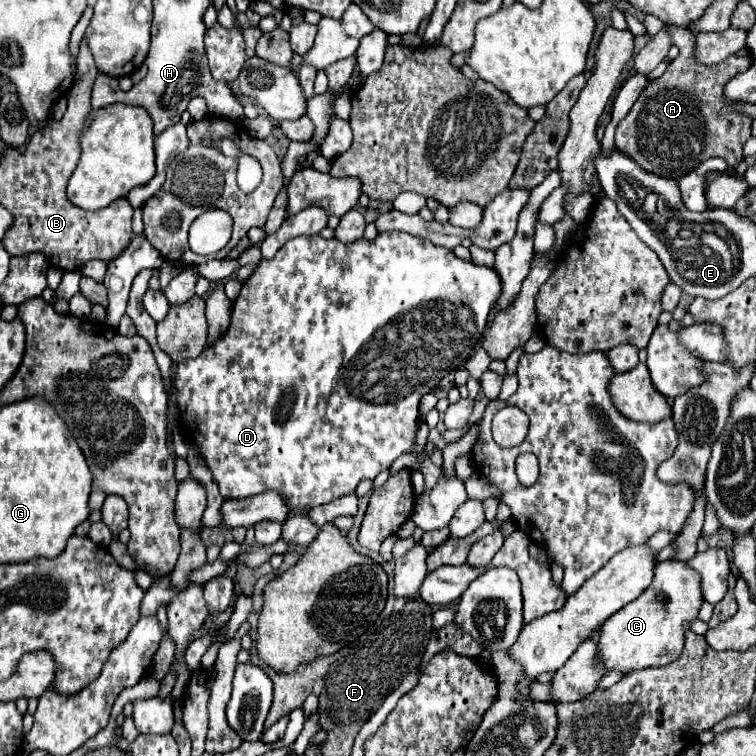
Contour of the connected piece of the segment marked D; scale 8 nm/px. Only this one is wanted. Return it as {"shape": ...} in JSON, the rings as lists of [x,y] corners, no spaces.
{"shape":[[[383,232],[379,234],[375,240],[357,240],[357,242],[351,242],[351,244],[343,244],[335,238],[331,240],[325,240],[321,236],[299,236],[295,240],[289,240],[277,254],[275,258],[271,260],[261,260],[259,266],[253,270],[253,274],[245,280],[243,288],[241,288],[241,294],[237,296],[237,300],[233,302],[233,312],[231,312],[231,326],[227,328],[227,332],[215,342],[215,344],[207,344],[205,350],[197,356],[197,358],[187,358],[187,360],[181,360],[177,362],[175,366],[175,376],[173,376],[173,390],[175,390],[175,398],[177,398],[177,406],[181,410],[181,416],[183,416],[183,422],[195,422],[195,432],[191,432],[191,442],[197,446],[205,466],[211,470],[217,486],[219,486],[219,492],[225,500],[231,500],[231,498],[249,498],[249,496],[257,496],[257,494],[263,494],[267,490],[275,490],[279,492],[279,496],[285,500],[287,508],[289,510],[299,510],[299,508],[315,508],[319,504],[325,504],[325,502],[331,502],[335,498],[341,498],[341,496],[347,496],[347,494],[353,494],[357,484],[361,480],[373,480],[377,474],[381,474],[383,470],[387,470],[401,454],[409,452],[413,446],[415,446],[415,436],[417,436],[417,420],[419,420],[419,412],[417,412],[417,406],[419,406],[419,400],[431,392],[445,376],[451,376],[455,374],[459,368],[463,368],[463,364],[467,362],[467,358],[475,352],[475,348],[479,346],[481,338],[483,338],[483,332],[485,332],[485,326],[487,326],[487,320],[489,320],[489,314],[493,310],[493,306],[497,304],[501,296],[501,276],[497,274],[495,268],[489,268],[489,266],[479,266],[471,260],[461,260],[457,258],[451,250],[447,248],[435,248],[431,242],[419,238],[419,236],[411,236],[407,232]]]}

